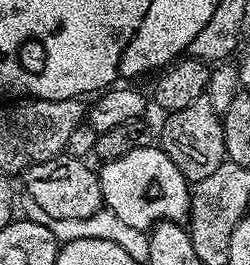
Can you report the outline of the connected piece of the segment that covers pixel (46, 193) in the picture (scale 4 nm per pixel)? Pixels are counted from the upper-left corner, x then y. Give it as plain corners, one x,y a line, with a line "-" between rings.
63,153
54,159
40,161
26,168
24,172
26,191
30,194
31,201
47,215
45,216
47,220
88,218
97,211
103,210
98,171
90,168
88,164
86,159
78,159
75,155

